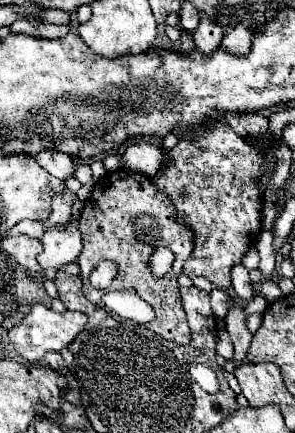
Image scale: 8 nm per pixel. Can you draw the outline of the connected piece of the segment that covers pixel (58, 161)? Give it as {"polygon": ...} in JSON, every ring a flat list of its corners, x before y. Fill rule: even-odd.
{"polygon":[[38,152,34,154,36,162,42,164,42,168,46,168,46,172,50,172,54,178,58,180,68,180,74,176,76,170,76,162,62,152]]}

